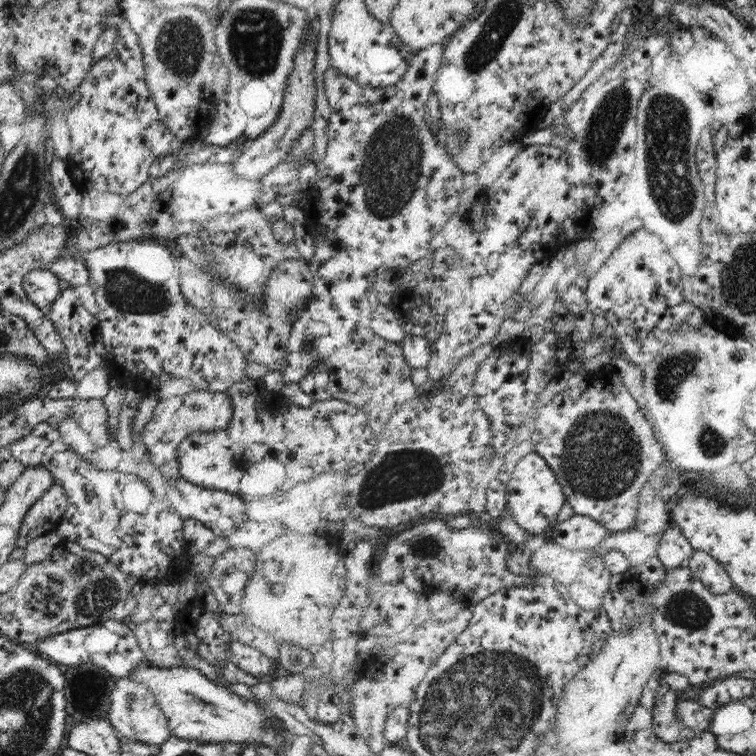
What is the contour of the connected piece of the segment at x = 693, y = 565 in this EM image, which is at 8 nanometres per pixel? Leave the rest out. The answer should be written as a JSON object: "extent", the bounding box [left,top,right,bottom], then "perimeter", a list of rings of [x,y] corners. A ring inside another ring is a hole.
{"extent":[688,550,734,593],"perimeter":[[[695,550],[688,567],[713,593],[728,593],[734,588],[725,566],[706,551]]]}

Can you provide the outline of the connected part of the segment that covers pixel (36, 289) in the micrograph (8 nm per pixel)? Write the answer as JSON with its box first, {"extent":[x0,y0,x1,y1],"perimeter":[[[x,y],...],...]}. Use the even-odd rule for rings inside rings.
{"extent":[23,268,63,310],"perimeter":[[[47,268],[31,270],[23,278],[27,299],[42,310],[47,310],[56,301],[63,287],[63,282]]]}

